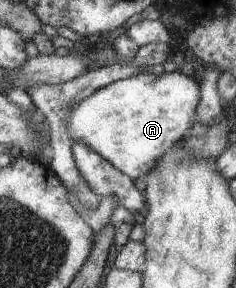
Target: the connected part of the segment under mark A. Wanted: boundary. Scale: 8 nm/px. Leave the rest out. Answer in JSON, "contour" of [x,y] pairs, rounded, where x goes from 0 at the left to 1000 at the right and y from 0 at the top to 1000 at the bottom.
{"contour":[[[758,243],[678,260],[559,260],[449,295],[309,365],[284,406],[288,444],[314,497],[364,497],[572,628],[814,462],[831,431],[818,396],[847,344],[843,288]]]}

